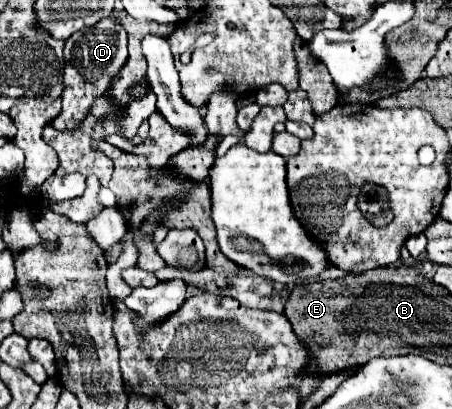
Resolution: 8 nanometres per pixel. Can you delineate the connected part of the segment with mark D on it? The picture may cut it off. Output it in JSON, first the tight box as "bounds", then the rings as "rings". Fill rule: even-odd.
{"bounds":[53,17,127,129],"rings":[[[109,17],[99,21],[93,27],[85,27],[83,31],[73,33],[65,41],[65,71],[63,71],[63,111],[57,119],[53,119],[53,127],[73,129],[79,125],[79,121],[85,117],[89,105],[105,95],[111,89],[111,83],[115,75],[121,71],[121,67],[127,63],[127,31],[123,25],[119,25],[117,19]]]}

